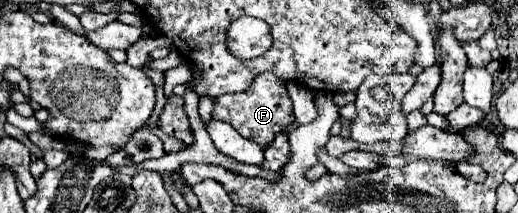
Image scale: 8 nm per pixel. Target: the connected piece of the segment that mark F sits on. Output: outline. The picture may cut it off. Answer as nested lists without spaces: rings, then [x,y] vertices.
[[[258,74],[258,78],[254,78],[254,82],[250,84],[250,90],[246,90],[244,94],[236,94],[236,96],[224,94],[224,96],[214,98],[212,118],[220,122],[228,122],[244,138],[260,146],[266,146],[274,140],[278,132],[284,132],[294,122],[292,102],[286,94],[286,82],[282,82],[282,78],[274,74]]]

